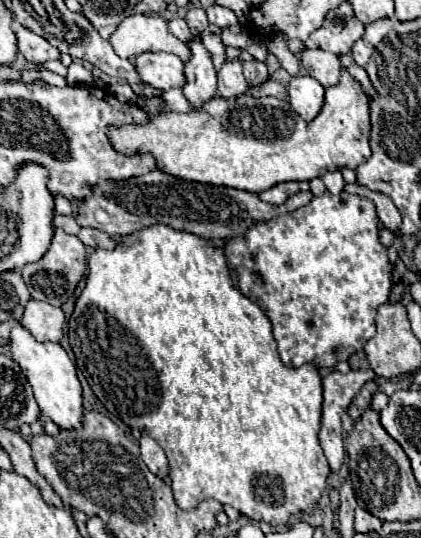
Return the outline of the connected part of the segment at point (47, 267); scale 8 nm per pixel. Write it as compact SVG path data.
M56 228L48 252L36 264L26 264L22 268L22 278L34 300L42 302L50 300L50 304L62 306L64 300L68 300L74 294L84 272L86 272L86 246L80 242L78 236L70 236L64 230Z

